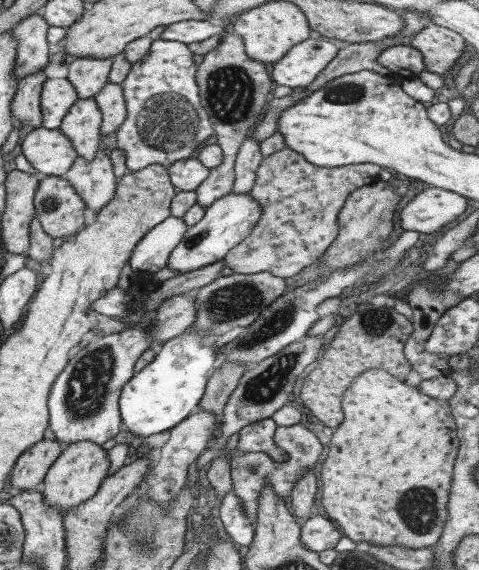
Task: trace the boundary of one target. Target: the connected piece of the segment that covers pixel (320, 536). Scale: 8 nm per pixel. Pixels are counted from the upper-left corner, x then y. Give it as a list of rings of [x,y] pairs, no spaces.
[[[316,514],[300,523],[299,536],[302,548],[312,552],[334,549],[341,538],[340,531],[330,520]]]

